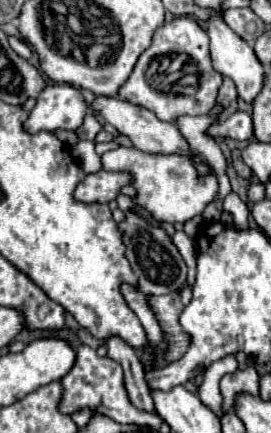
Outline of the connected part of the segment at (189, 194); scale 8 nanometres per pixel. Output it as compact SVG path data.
M113 148L101 156L103 168L109 172L129 172L133 178L133 188L137 190L137 196L133 202L149 212L159 222L187 222L189 218L201 214L205 206L215 198L217 194L217 178L213 174L199 178L197 170L193 168L191 160L187 156L149 156L137 148Z

